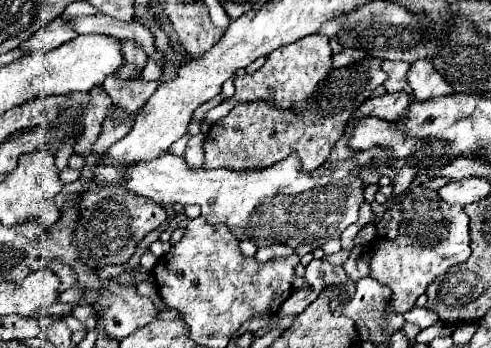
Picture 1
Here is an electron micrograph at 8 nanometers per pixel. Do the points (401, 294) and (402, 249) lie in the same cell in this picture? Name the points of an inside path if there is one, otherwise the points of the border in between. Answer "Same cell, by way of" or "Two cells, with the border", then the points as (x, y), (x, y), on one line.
Same cell, by way of (405, 286)

